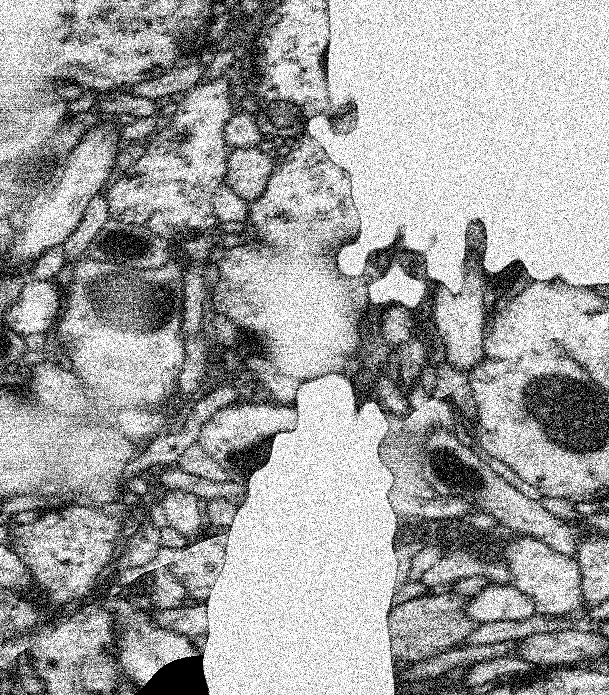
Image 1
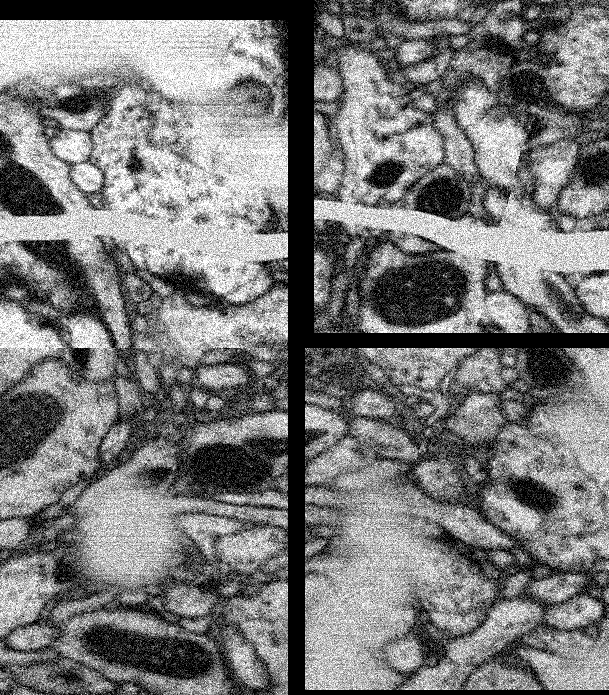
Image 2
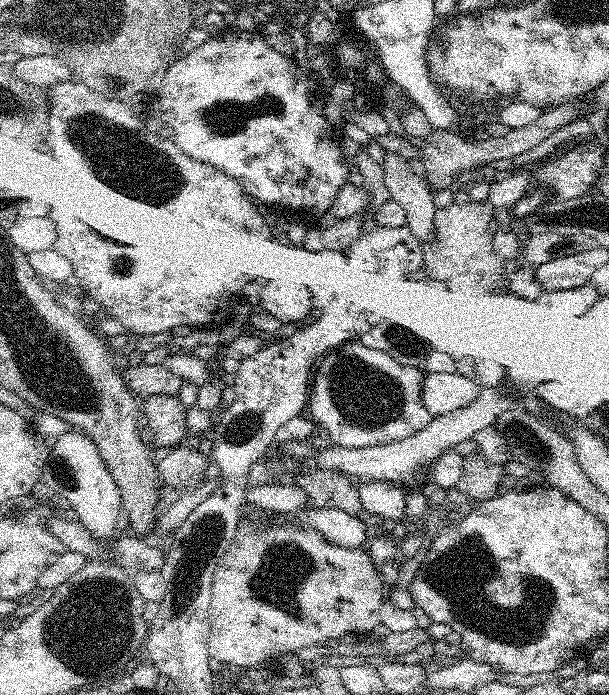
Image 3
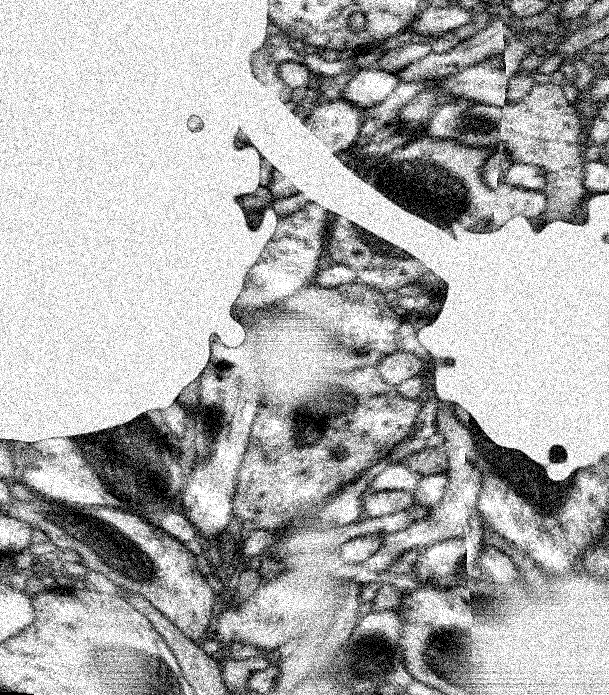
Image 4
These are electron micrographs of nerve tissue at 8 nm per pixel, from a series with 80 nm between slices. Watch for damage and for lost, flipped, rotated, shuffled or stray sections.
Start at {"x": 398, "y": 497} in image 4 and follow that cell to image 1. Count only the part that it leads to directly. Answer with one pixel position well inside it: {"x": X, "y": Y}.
{"x": 145, "y": 544}

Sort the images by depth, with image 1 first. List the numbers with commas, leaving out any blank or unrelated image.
1, 2, 3, 4

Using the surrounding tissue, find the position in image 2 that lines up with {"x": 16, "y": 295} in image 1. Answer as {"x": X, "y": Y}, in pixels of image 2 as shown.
{"x": 529, "y": 310}

